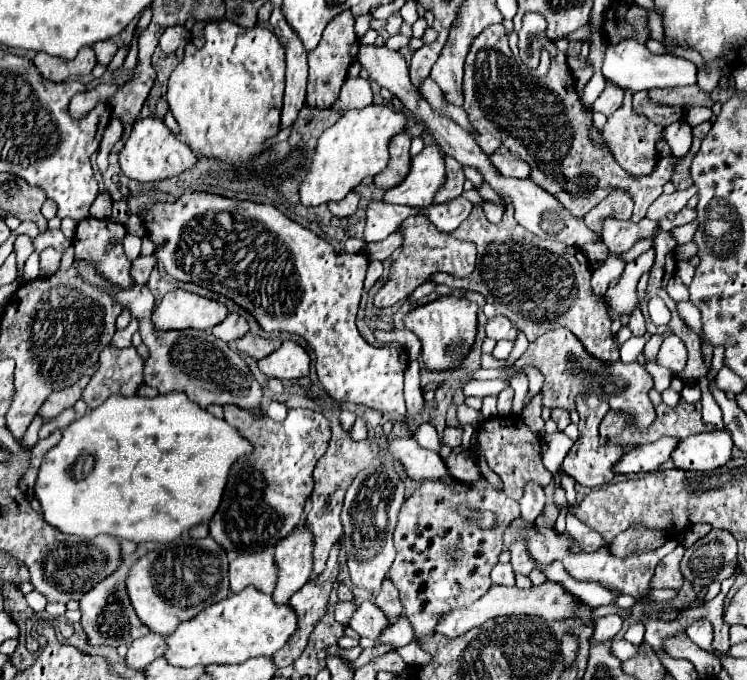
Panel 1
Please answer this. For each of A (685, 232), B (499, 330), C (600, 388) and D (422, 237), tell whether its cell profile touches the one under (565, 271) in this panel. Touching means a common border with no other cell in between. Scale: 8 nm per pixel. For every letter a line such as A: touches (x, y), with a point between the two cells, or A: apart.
A: apart
B: touches (509, 320)
C: touches (584, 345)
D: touches (475, 260)

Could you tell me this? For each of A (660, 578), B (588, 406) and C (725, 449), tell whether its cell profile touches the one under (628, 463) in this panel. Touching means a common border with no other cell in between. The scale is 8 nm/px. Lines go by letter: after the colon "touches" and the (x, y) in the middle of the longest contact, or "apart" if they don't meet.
A: apart
B: touches (619, 462)
C: touches (674, 449)

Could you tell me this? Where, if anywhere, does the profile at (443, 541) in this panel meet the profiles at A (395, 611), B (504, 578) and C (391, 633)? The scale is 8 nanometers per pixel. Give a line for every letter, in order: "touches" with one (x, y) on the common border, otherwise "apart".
A: touches (398, 592)
B: touches (490, 573)
C: touches (409, 625)

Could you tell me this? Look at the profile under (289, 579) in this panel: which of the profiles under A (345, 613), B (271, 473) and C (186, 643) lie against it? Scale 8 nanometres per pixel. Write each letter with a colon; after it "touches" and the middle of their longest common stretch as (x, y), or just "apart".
A: apart
B: touches (290, 531)
C: touches (277, 602)

